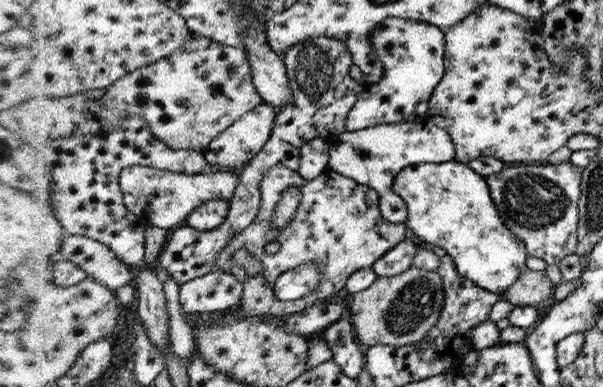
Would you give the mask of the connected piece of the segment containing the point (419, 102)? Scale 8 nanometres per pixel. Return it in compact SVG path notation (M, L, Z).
M388 17L378 25L371 35L376 54L383 62L382 77L362 93L354 107L348 112L346 132L360 131L376 125L399 124L400 122L423 122L427 119L430 99L435 88L446 73L445 32L439 27L418 21Z

